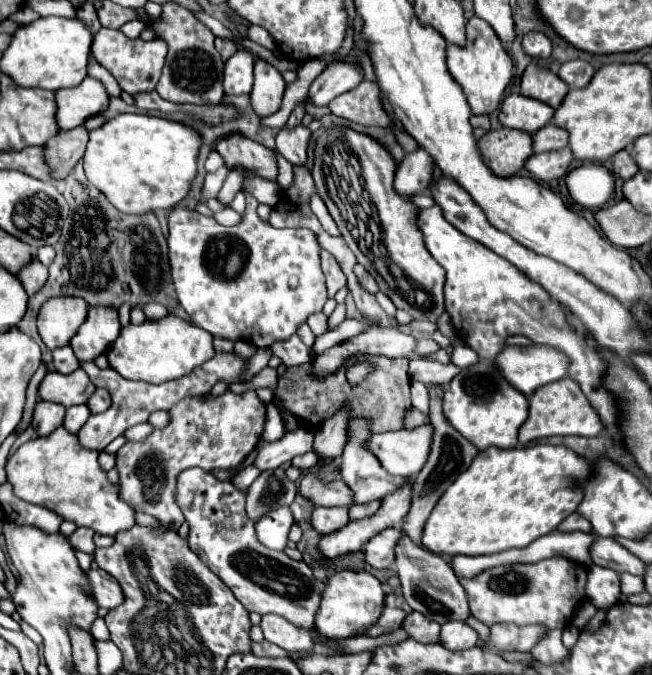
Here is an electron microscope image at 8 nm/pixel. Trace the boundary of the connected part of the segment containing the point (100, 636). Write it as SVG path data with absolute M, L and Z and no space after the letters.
M102 618L96 620L96 622L92 622L90 628L92 628L90 634L92 634L94 640L108 640L110 638L110 632L108 632L108 628L106 628L106 624L104 624Z

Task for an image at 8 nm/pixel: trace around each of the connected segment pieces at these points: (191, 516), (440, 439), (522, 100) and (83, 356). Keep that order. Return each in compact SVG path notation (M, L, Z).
M192 468L192 470L184 470L178 476L176 502L180 504L180 510L184 512L184 518L190 526L190 532L188 532L190 548L202 558L202 562L208 568L212 568L212 572L216 572L220 576L220 580L224 580L224 584L234 592L234 596L242 602L242 606L248 612L258 612L258 614L272 612L272 614L284 616L286 620L290 620L292 624L296 624L300 628L314 630L314 616L316 616L316 608L320 604L320 594L322 594L320 586L322 584L314 578L310 566L288 558L284 552L268 550L256 540L254 522L248 520L248 516L244 516L244 492L236 490L230 482L216 480L206 470Z
M428 386L428 396L430 396L430 420L432 420L432 446L430 446L430 454L428 454L428 462L424 464L424 468L420 470L420 474L414 478L414 498L412 498L412 508L408 512L408 516L404 518L404 532L408 532L408 536L412 536L412 540L416 540L416 544L420 542L422 530L424 530L424 520L428 520L432 508L436 506L436 502L440 500L440 496L444 494L444 490L452 484L452 480L456 480L456 476L460 472L464 472L464 468L468 468L468 464L474 460L474 456L478 454L478 448L472 446L458 430L454 430L454 426L444 418L442 412L442 396L444 396L444 386Z
M510 94L500 110L500 124L516 130L524 130L534 134L536 130L544 128L554 116L554 108L548 104L522 96L522 94Z
M90 306L88 316L76 336L72 338L72 348L78 360L94 360L104 354L110 344L120 334L120 322L116 308Z

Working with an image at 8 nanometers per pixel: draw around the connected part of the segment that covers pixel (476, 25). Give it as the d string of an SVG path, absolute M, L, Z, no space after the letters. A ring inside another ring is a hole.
M476 16L470 18L466 24L466 46L464 48L448 46L446 52L448 52L448 60L446 60L448 72L464 88L468 104L472 106L472 114L492 114L494 110L498 110L502 102L502 94L512 80L514 66L500 38L490 28L490 24Z

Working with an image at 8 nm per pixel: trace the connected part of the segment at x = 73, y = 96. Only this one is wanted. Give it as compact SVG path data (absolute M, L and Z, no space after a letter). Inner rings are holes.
M86 78L76 88L66 88L56 92L58 102L58 126L62 130L72 130L82 126L88 118L102 114L108 108L108 92L104 84L96 78Z

